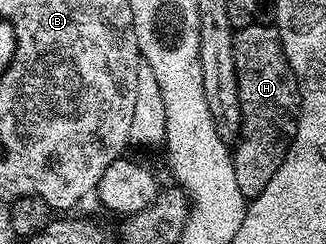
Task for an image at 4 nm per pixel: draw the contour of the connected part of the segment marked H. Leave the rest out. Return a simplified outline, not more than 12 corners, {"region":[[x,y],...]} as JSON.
{"region":[[277,25],[234,36],[242,126],[232,146],[249,200],[296,136],[302,94]]}

